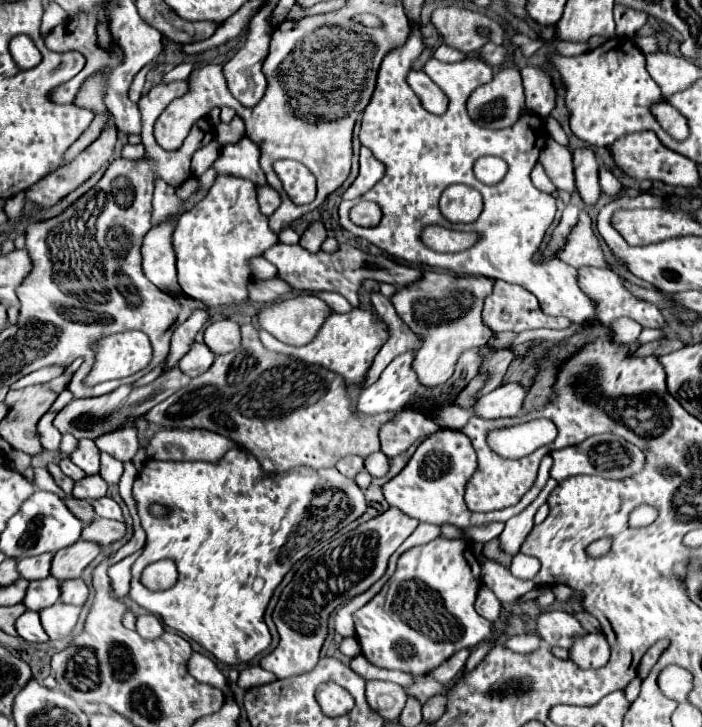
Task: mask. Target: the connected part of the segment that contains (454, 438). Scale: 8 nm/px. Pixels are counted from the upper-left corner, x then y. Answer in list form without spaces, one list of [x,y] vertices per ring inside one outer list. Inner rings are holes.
[[[439,429],[417,447],[417,451],[409,459],[407,467],[397,477],[393,477],[391,481],[387,481],[383,485],[383,493],[385,493],[385,499],[393,507],[401,509],[405,515],[415,517],[417,521],[433,523],[433,525],[451,523],[455,527],[469,527],[469,525],[481,525],[481,523],[491,523],[491,521],[507,521],[509,517],[521,513],[541,493],[541,489],[545,487],[545,483],[549,479],[551,465],[553,465],[551,455],[545,455],[539,465],[539,475],[535,479],[535,485],[523,495],[523,499],[517,505],[501,509],[501,511],[473,513],[467,509],[463,495],[465,495],[465,483],[471,479],[471,475],[475,473],[475,467],[477,467],[475,449],[473,449],[469,437],[465,437],[465,433]]]

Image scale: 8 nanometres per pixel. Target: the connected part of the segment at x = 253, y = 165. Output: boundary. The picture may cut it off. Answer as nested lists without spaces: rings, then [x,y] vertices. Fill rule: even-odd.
[[[243,137],[241,141],[233,145],[225,145],[213,163],[217,173],[227,173],[227,175],[237,175],[253,181],[255,185],[265,185],[265,175],[259,167],[259,147]]]

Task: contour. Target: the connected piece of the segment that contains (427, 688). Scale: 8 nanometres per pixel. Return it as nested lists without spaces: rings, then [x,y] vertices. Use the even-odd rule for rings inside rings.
[[[437,537],[425,545],[417,545],[409,551],[405,551],[399,561],[393,577],[387,581],[387,585],[367,603],[363,605],[355,615],[355,635],[361,645],[363,655],[369,663],[383,667],[383,669],[399,669],[409,671],[415,675],[415,685],[407,687],[407,695],[415,695],[421,703],[425,703],[431,695],[443,693],[443,685],[427,677],[425,673],[437,665],[441,665],[445,659],[449,659],[453,653],[461,649],[477,647],[481,641],[485,641],[493,629],[491,621],[483,619],[475,611],[475,599],[477,589],[481,587],[479,577],[479,559],[475,557],[471,543],[463,539],[445,539]],[[397,617],[405,623],[405,627],[397,627]]]

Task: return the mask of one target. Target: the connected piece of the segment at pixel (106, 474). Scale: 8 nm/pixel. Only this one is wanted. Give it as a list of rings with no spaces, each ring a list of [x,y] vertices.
[[[100,453],[99,475],[101,475],[109,485],[119,483],[121,473],[123,473],[123,463],[121,463],[121,461],[113,459],[113,457],[107,455],[107,453]]]

